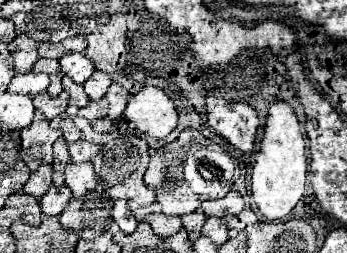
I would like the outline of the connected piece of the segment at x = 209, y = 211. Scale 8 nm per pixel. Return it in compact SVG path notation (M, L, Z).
M231 190L227 196L213 200L213 202L203 202L201 204L205 216L217 216L217 218L229 218L235 216L243 210L243 198L239 192Z

